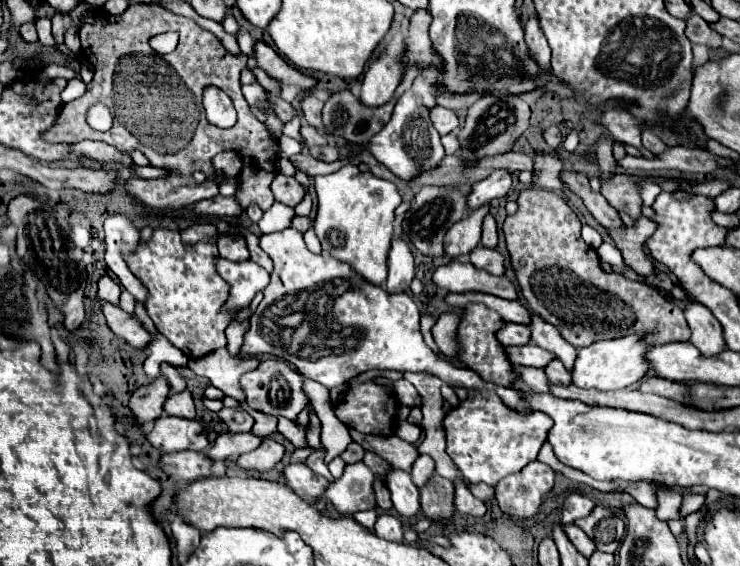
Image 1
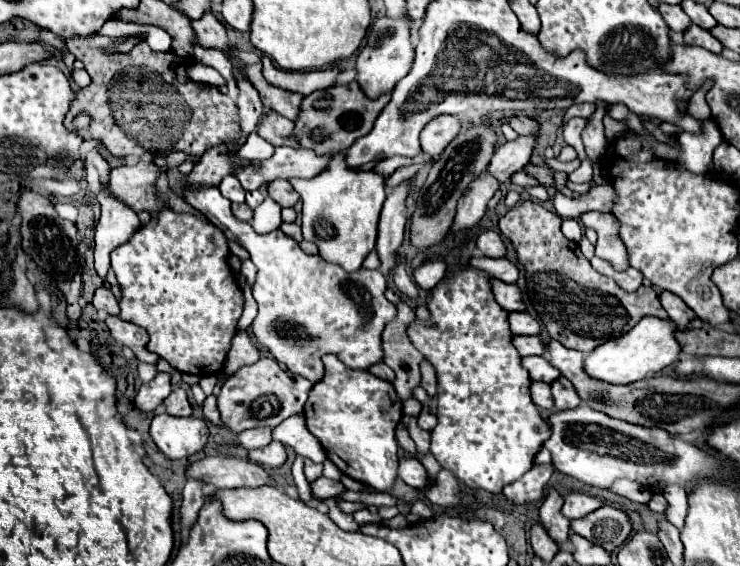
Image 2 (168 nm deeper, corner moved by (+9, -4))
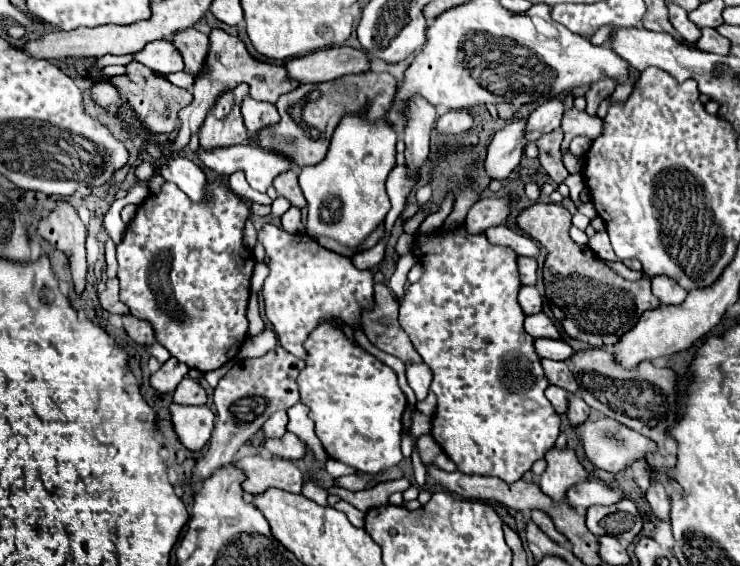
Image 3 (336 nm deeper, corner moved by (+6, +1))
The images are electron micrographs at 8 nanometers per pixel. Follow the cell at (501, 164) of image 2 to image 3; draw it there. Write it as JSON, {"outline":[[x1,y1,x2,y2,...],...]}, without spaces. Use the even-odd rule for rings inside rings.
{"outline":[[547,100,545,104,539,104,527,118,525,140,537,142,547,132,553,132,555,128,559,128,563,112,565,112,565,106,561,100]]}

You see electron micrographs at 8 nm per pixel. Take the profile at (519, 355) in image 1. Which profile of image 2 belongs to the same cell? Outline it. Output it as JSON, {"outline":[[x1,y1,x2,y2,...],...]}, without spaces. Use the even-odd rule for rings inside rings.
{"outline":[[524,357,522,365,524,365,524,369,530,373,530,377,534,381,550,383,550,381,556,381,560,377,558,369,554,369,544,357]]}

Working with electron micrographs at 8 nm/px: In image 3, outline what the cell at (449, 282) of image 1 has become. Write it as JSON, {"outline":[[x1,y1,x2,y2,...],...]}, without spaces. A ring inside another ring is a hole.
{"outline":[[521,286,519,304,521,304,525,314,537,314,537,312,541,312,543,300,541,300,541,296,539,296,535,286]]}

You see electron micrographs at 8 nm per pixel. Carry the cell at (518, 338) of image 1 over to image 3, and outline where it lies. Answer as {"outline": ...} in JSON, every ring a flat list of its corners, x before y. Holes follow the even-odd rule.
{"outline":[[537,338,533,346,541,358,551,358,551,360,567,360,573,352,567,342,551,340,551,338]]}

